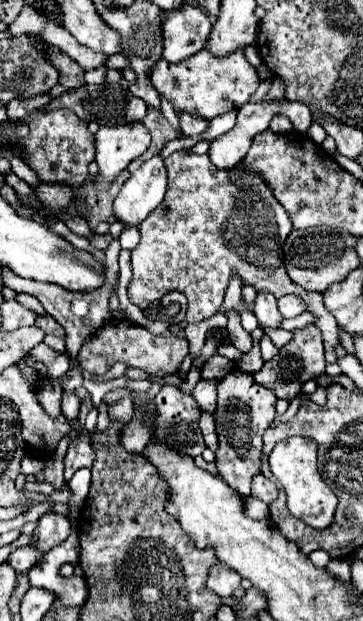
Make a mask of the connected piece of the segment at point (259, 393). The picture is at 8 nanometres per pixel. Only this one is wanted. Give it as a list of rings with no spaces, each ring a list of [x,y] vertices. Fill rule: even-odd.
[[[228,372],[218,380],[218,408],[216,408],[216,432],[220,448],[216,452],[216,466],[220,478],[238,494],[250,494],[250,480],[260,472],[262,434],[276,418],[276,394],[254,382],[248,372]]]

